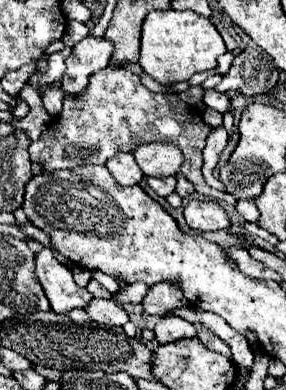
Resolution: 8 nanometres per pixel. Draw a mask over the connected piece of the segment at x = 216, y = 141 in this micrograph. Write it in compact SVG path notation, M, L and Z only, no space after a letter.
M220 126L215 128L208 136L206 146L203 150L204 165L202 174L206 183L212 188L225 192L225 187L222 182L215 178L212 174L212 169L217 165L219 153L221 153L227 145L229 136L224 128Z

